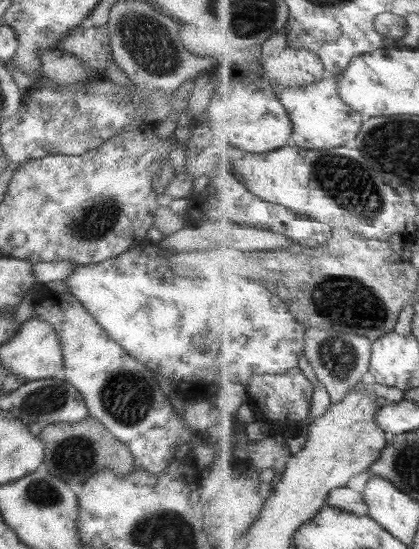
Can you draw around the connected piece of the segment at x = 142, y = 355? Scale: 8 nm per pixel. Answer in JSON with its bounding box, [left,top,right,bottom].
[63,244,309,390]

